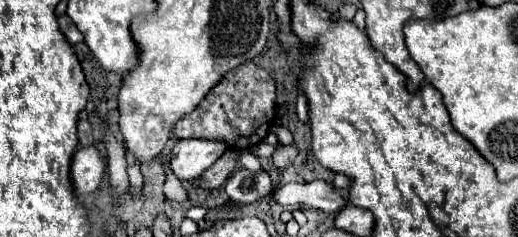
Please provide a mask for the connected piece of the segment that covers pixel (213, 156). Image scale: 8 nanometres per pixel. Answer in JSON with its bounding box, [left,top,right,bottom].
[171,139,227,181]

